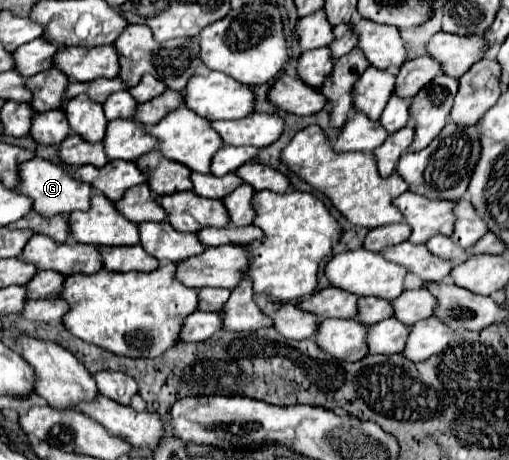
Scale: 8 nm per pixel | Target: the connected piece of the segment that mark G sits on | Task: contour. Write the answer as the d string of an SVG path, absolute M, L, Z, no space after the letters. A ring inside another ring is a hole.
M33 157L31 161L25 161L19 169L21 175L21 185L19 191L27 197L33 199L33 209L39 211L45 217L57 215L57 213L73 213L73 211L87 211L91 205L91 195L93 195L93 187L89 187L89 183L77 181L71 173L67 173L61 165L51 163L47 159L41 157Z

